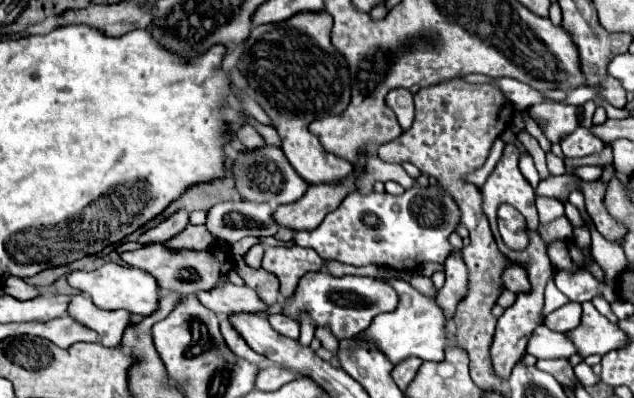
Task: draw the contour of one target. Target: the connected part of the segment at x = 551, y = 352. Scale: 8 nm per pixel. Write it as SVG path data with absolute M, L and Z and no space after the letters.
M537 326L527 344L527 352L535 358L569 358L575 354L575 346L567 336L547 330L545 326Z

